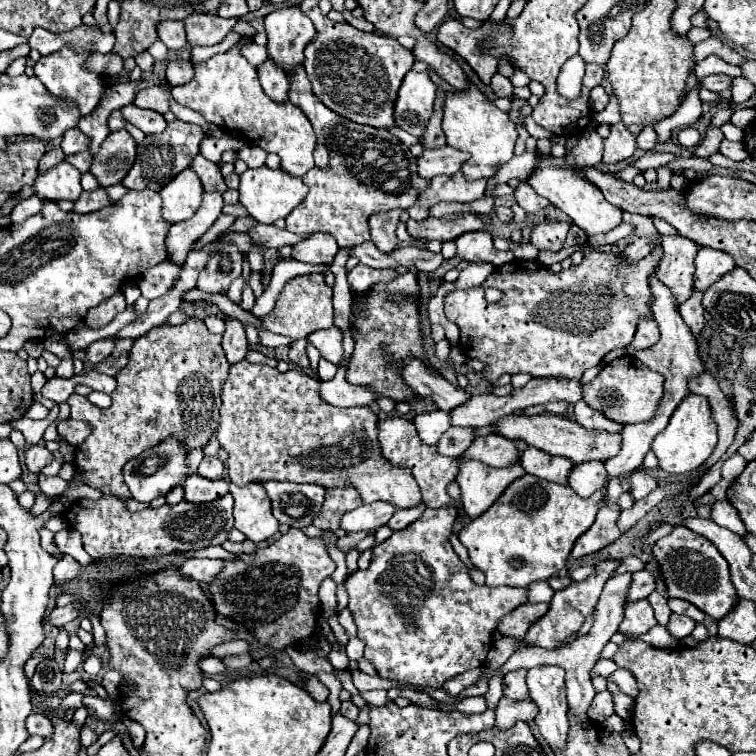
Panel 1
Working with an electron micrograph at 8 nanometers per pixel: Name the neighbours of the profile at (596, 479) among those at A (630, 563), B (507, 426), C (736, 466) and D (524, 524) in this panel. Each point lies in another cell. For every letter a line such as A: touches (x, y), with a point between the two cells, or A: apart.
A: apart
B: touches (590, 460)
C: apart
D: touches (587, 497)

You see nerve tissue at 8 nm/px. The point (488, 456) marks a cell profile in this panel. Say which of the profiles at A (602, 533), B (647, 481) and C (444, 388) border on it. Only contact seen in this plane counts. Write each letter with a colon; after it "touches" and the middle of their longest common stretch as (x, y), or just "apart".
A: apart
B: apart
C: apart

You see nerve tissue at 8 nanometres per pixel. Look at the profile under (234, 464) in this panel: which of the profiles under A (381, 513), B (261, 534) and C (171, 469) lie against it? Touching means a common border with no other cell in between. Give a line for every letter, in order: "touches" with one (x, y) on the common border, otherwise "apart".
A: touches (382, 501)
B: touches (246, 484)
C: apart

